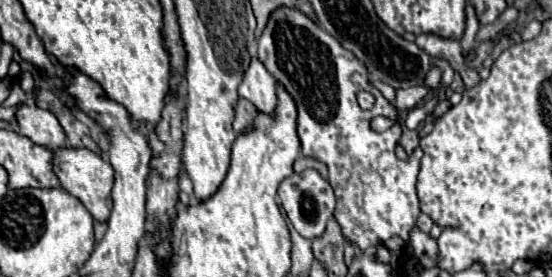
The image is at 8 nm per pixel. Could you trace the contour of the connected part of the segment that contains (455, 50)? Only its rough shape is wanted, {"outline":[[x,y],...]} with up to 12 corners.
{"outline":[[418,35],[416,45],[432,59],[444,59],[464,79],[466,89],[480,83],[466,67],[462,47],[454,39]]}

